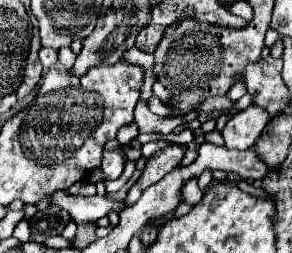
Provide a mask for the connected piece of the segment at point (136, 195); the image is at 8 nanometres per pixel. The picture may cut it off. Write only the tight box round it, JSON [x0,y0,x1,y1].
[124,143,186,205]

